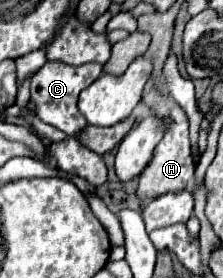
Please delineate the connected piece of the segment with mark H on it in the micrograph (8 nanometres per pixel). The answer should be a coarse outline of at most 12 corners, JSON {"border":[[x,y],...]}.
{"border":[[168,93],[142,101],[172,127],[138,175],[136,195],[180,193],[194,177],[188,117]]}

